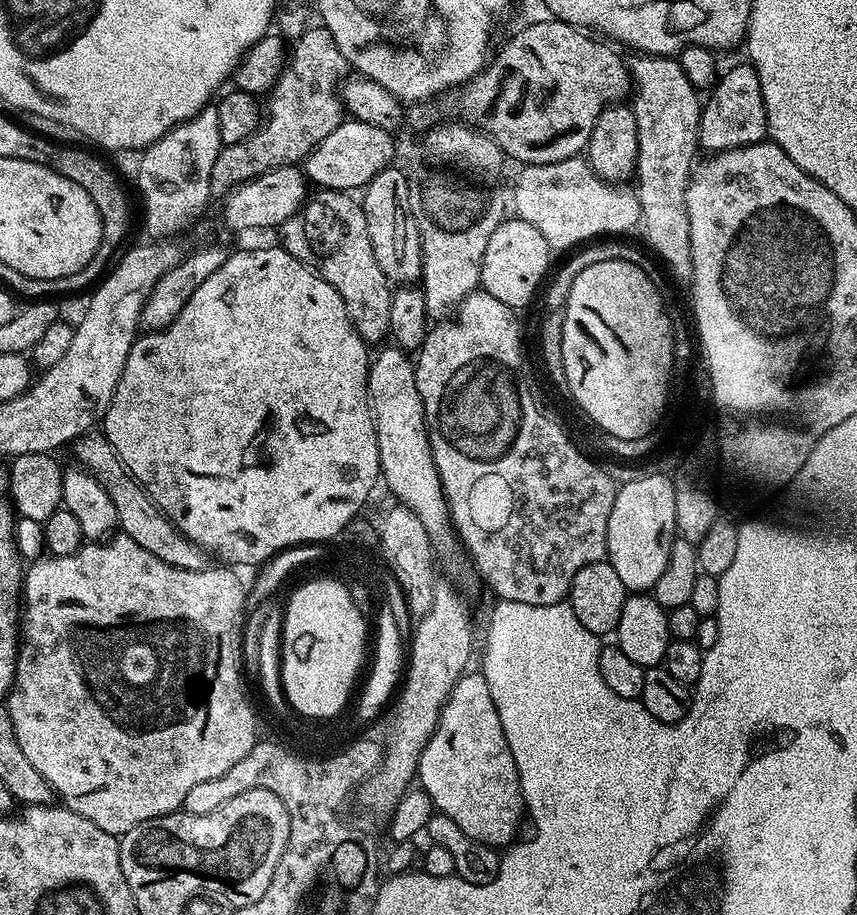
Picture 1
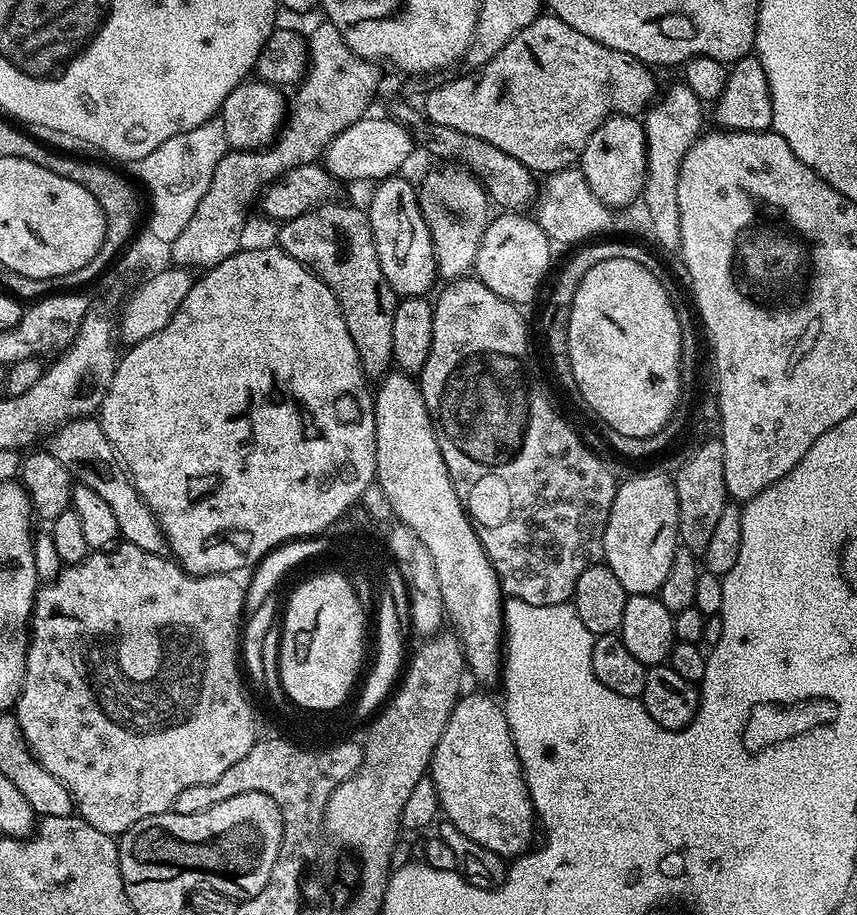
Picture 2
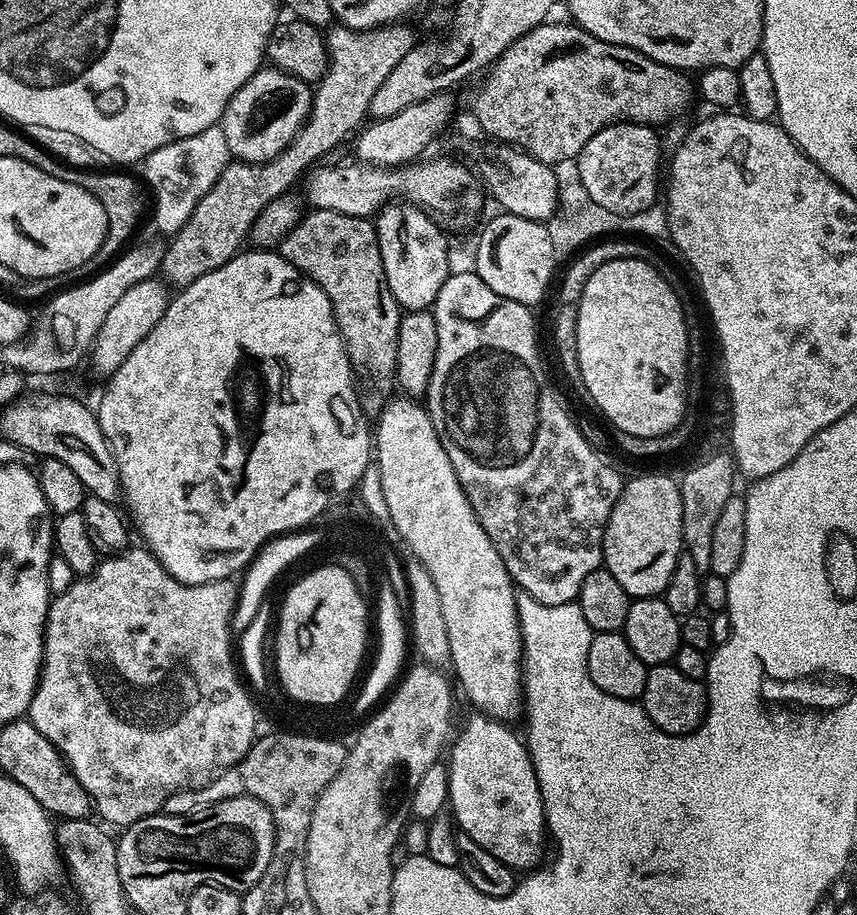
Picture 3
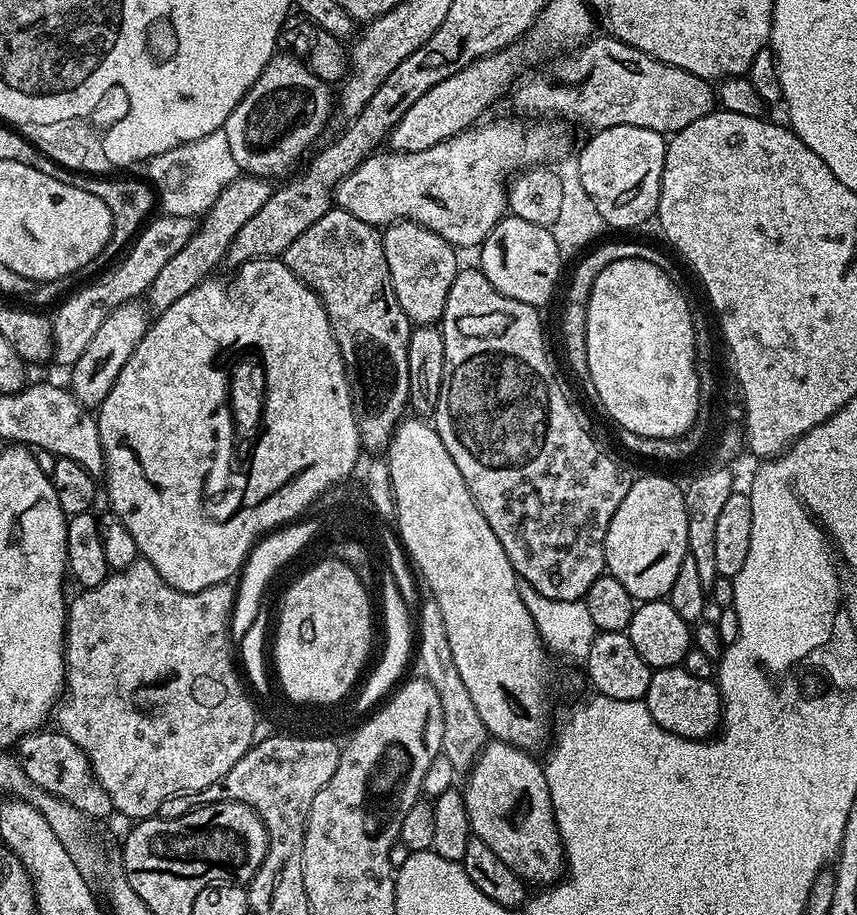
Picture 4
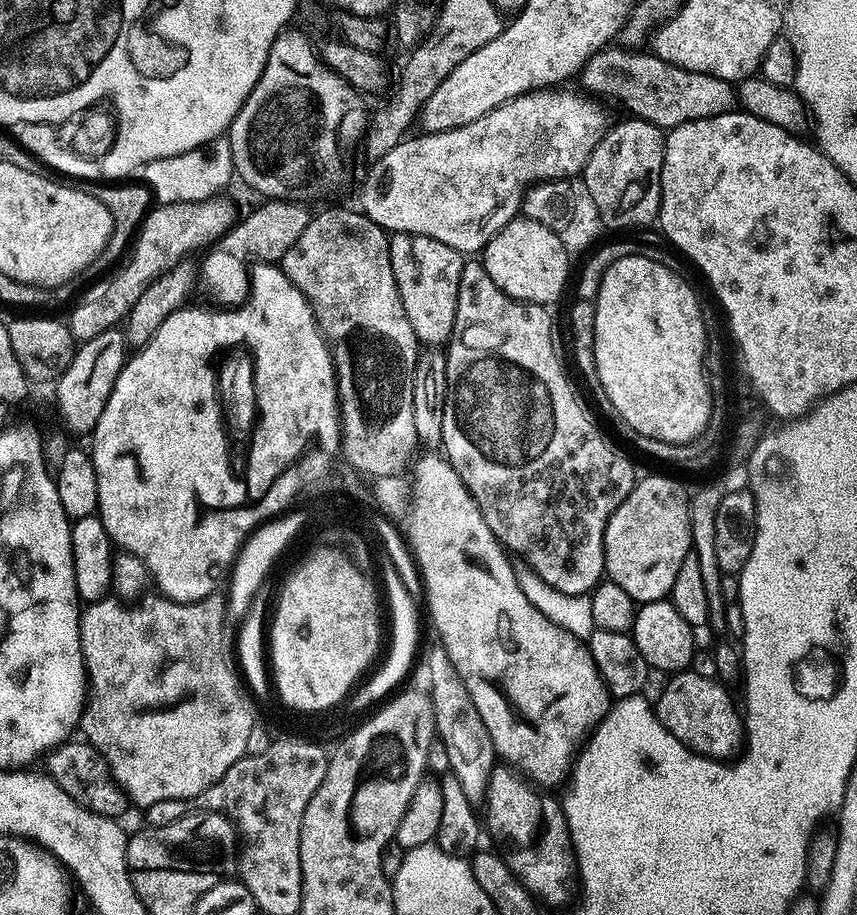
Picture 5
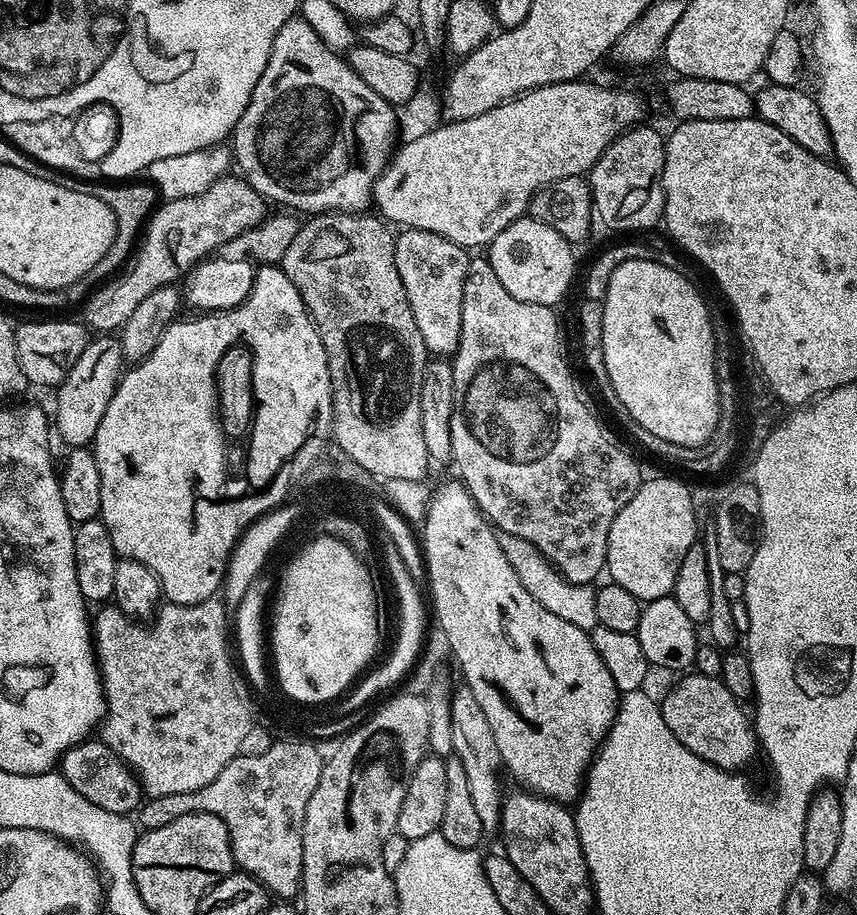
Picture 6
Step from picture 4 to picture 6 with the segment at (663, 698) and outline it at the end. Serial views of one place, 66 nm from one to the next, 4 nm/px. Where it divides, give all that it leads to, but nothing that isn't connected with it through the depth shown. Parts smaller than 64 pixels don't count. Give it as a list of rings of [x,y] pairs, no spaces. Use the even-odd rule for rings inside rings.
[[[684,674],[668,693],[659,701],[660,713],[670,726],[674,738],[686,746],[698,758],[710,762],[716,769],[743,769],[744,760],[758,756],[758,741],[753,721],[743,712],[741,701],[736,700],[720,678]]]

